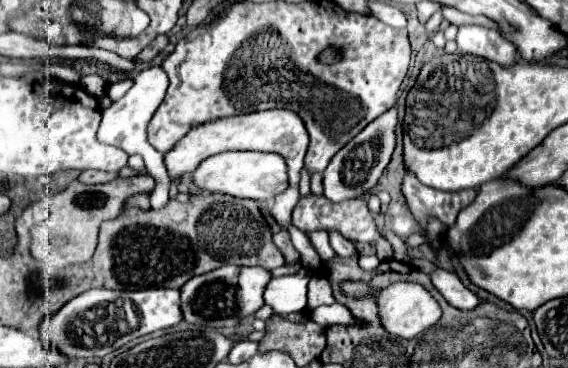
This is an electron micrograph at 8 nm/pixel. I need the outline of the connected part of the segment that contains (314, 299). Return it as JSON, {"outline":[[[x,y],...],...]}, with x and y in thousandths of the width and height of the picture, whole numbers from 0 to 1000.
{"outline":[[[562,745],[548,753],[542,772],[540,810],[542,848],[549,848],[553,837],[560,837],[567,826],[590,821],[585,780],[574,750]]]}

